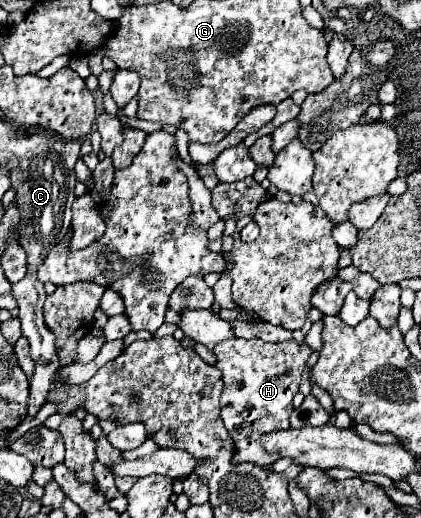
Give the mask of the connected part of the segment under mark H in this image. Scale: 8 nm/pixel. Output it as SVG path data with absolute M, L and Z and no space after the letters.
M235 338L225 340L215 348L217 364L223 380L221 394L221 418L233 438L233 464L253 462L257 466L269 466L279 456L267 456L259 448L259 432L271 432L289 428L289 416L293 412L293 396L299 392L301 372L307 364L311 348L297 344L295 340L269 344L259 338Z

